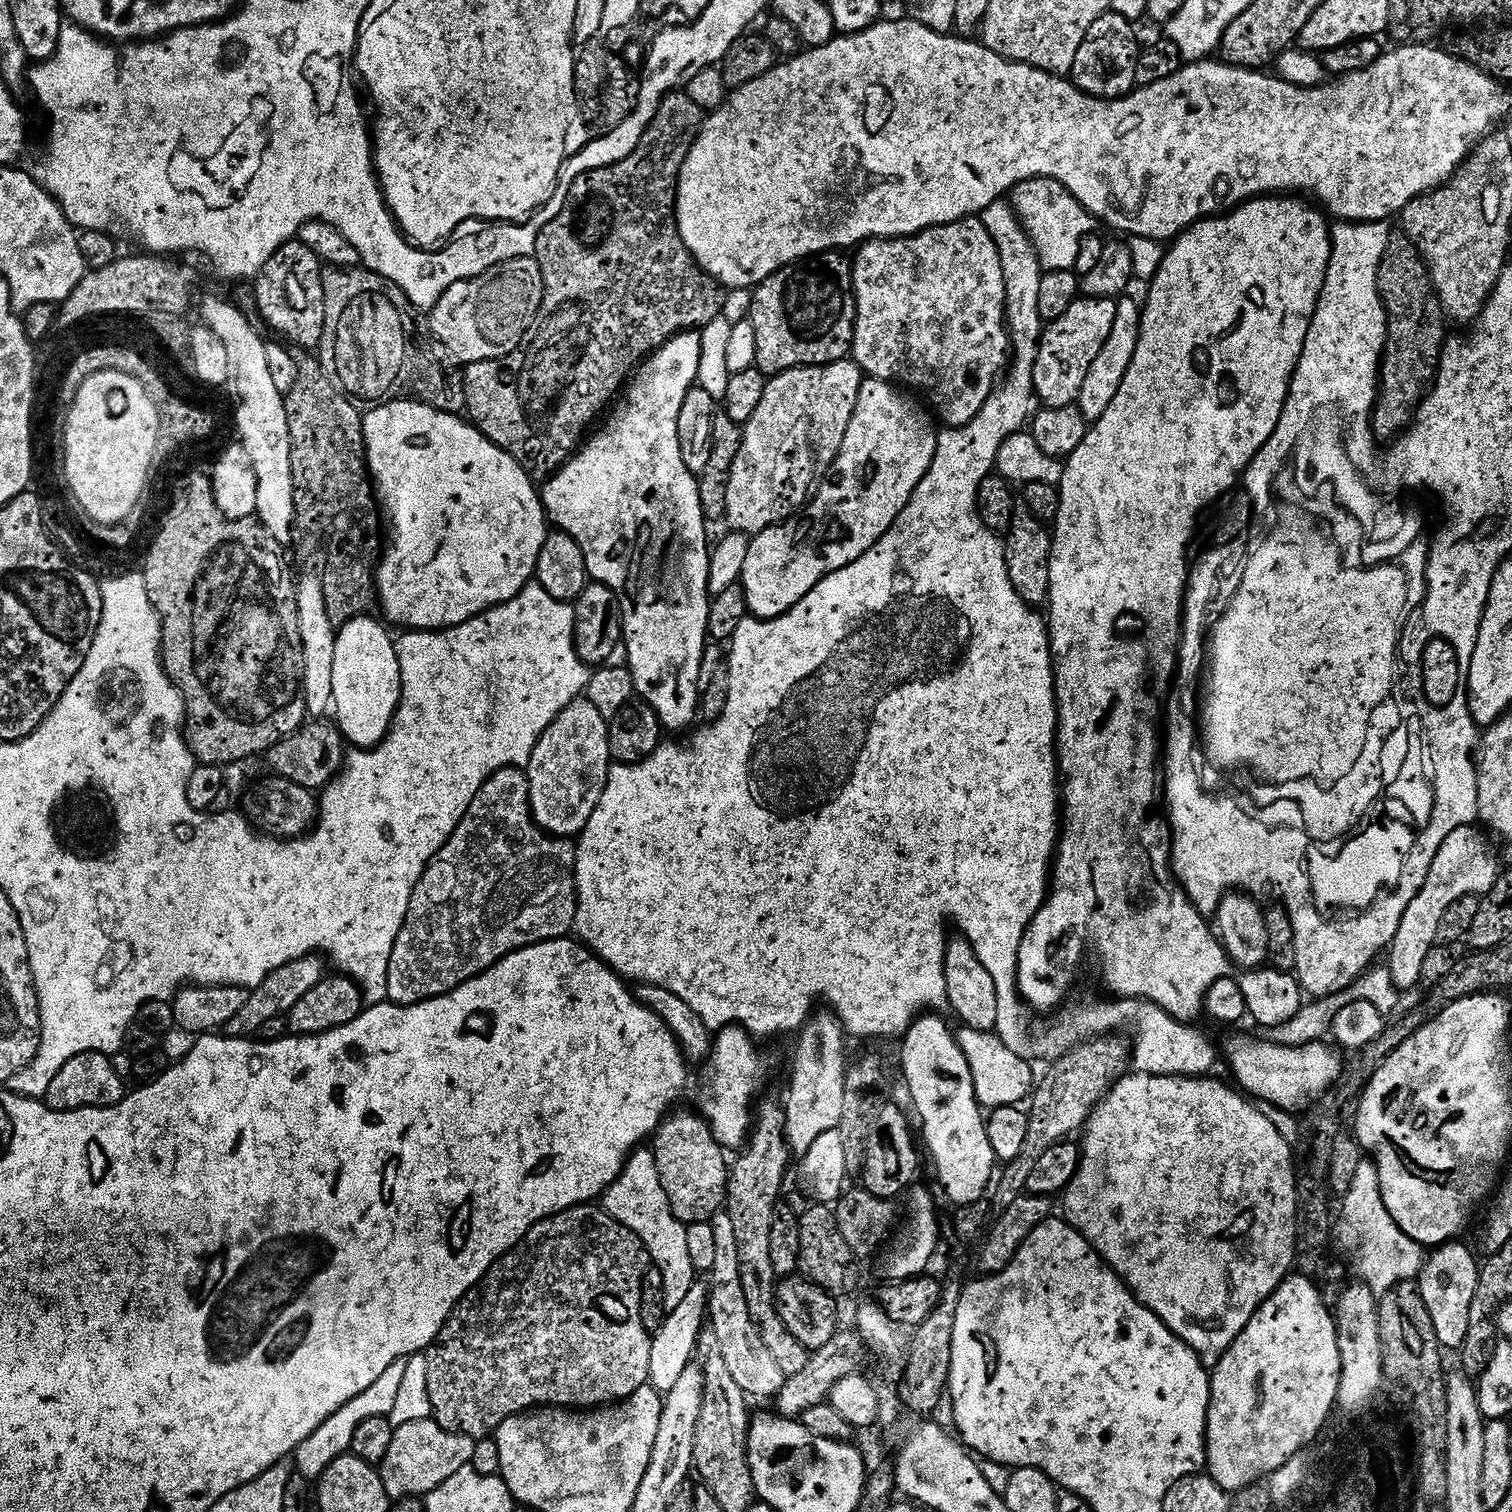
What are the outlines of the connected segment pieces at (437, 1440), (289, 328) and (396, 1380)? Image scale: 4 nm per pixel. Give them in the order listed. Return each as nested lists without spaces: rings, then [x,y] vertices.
[[[435,1419],[410,1422],[396,1429],[386,1458],[378,1466],[382,1486],[386,1486],[389,1501],[399,1502],[409,1498],[424,1498],[446,1478],[454,1478],[458,1470],[469,1467],[474,1458],[477,1441],[460,1432],[447,1432]]]
[[[299,239],[289,240],[288,243],[282,245],[272,257],[270,262],[266,262],[266,266],[260,271],[259,276],[254,281],[254,295],[256,297],[256,307],[259,315],[264,315],[264,320],[276,332],[281,332],[285,336],[285,341],[293,340],[300,348],[312,348],[312,350],[319,349],[320,343],[324,338],[324,283],[322,282],[322,262],[314,254],[314,250],[310,250],[310,246],[300,243]]]
[[[407,1359],[395,1360],[390,1366],[386,1366],[385,1372],[378,1378],[378,1382],[374,1382],[374,1386],[362,1390],[362,1394],[358,1394],[358,1398],[350,1398],[350,1402],[346,1402],[346,1406],[342,1406],[342,1410],[338,1410],[333,1416],[326,1418],[326,1422],[322,1422],[322,1426],[318,1426],[318,1430],[314,1430],[314,1434],[310,1434],[310,1438],[306,1438],[306,1442],[302,1442],[296,1448],[294,1453],[295,1471],[299,1475],[305,1476],[309,1482],[319,1481],[320,1475],[338,1457],[345,1455],[351,1449],[354,1442],[354,1430],[358,1430],[358,1426],[362,1426],[362,1422],[366,1422],[366,1418],[391,1417],[394,1402],[398,1399],[398,1389],[402,1387],[402,1378],[406,1375],[407,1365]]]

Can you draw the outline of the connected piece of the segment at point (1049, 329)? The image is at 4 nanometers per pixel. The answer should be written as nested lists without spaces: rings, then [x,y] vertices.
[[[1077,298],[1062,318],[1045,327],[1032,371],[1036,398],[1044,408],[1071,408],[1079,401],[1082,382],[1086,382],[1086,374],[1090,374],[1094,358],[1098,358],[1102,346],[1106,346],[1106,338],[1110,338],[1115,313],[1115,299]]]

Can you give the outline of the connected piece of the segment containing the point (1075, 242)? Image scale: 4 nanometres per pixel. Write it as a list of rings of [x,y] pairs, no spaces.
[[[1045,176],[1024,180],[1016,185],[1010,193],[1010,203],[1016,209],[1020,223],[1024,225],[1032,245],[1036,248],[1041,269],[1049,272],[1073,271],[1078,262],[1078,246],[1082,246],[1082,238],[1086,238],[1086,234],[1097,231],[1096,217],[1091,216],[1080,205],[1078,198],[1074,198],[1074,194],[1066,190],[1066,186]]]

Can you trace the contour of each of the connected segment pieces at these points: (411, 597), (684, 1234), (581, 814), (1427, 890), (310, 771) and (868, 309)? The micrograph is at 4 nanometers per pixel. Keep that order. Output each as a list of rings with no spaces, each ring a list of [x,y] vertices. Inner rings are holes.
[[[415,398],[392,400],[373,407],[372,413],[364,416],[364,449],[368,451],[368,471],[381,509],[392,519],[392,537],[387,537],[386,547],[374,573],[378,604],[384,607],[385,621],[393,620],[404,630],[443,630],[464,624],[480,616],[488,608],[510,602],[526,585],[533,583],[538,558],[550,531],[550,521],[544,510],[544,501],[538,488],[532,485],[533,477],[513,456],[506,454],[494,442],[479,432],[475,424],[450,412],[439,412],[431,404]]]
[[[641,1146],[625,1160],[620,1176],[603,1194],[602,1207],[643,1242],[651,1263],[662,1274],[665,1309],[683,1302],[686,1294],[690,1294],[690,1286],[698,1283],[692,1244],[688,1241],[689,1229],[670,1210],[666,1190],[662,1190],[662,1178],[658,1178],[656,1153],[651,1147]]]
[[[581,698],[562,709],[554,722],[543,729],[545,732],[537,738],[536,745],[533,748],[531,745],[526,771],[532,819],[549,836],[579,837],[586,822],[590,822],[590,814],[594,814],[602,790],[606,790],[608,770],[614,763],[608,725],[609,721],[598,714],[594,702]]]
[[[1464,825],[1454,830],[1435,855],[1422,890],[1418,890],[1414,902],[1406,906],[1401,926],[1386,952],[1386,967],[1398,989],[1412,990],[1421,983],[1426,954],[1437,945],[1438,922],[1442,922],[1446,910],[1450,910],[1450,906],[1463,896],[1484,896],[1498,882],[1502,868],[1498,866],[1498,856],[1491,842],[1483,834],[1486,835],[1475,825]]]
[[[324,718],[305,723],[303,728],[292,732],[284,740],[269,748],[266,753],[271,771],[283,780],[294,782],[303,788],[323,790],[340,774],[346,759],[346,741],[337,725]]]
[[[983,219],[956,220],[952,224],[943,224],[940,228],[927,228],[924,232],[919,232],[917,236],[901,236],[891,240],[869,240],[869,243],[872,245],[872,252],[864,252],[864,256],[856,252],[852,260],[852,289],[856,295],[856,329],[850,353],[851,359],[855,360],[860,371],[869,377],[899,382],[901,385],[909,384],[909,386],[904,385],[909,389],[924,388],[925,394],[932,399],[932,404],[936,407],[935,415],[937,417],[940,415],[947,427],[966,426],[966,422],[973,420],[982,410],[982,406],[986,406],[986,398],[990,398],[1002,373],[1010,364],[1008,317],[1004,314],[1006,282],[1002,274],[1002,262],[998,258],[996,244],[990,238]]]

